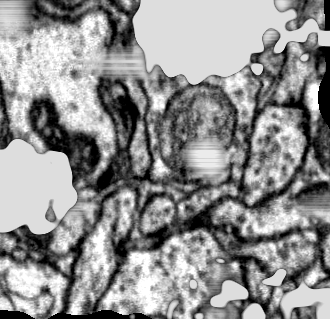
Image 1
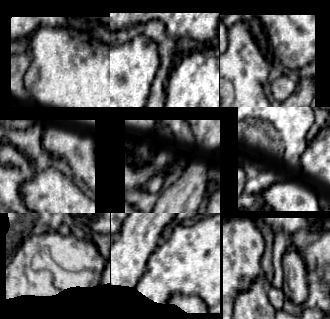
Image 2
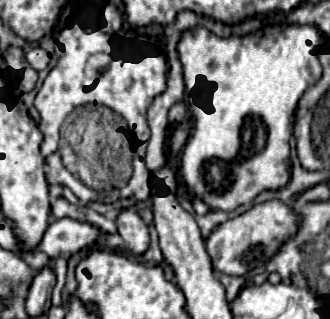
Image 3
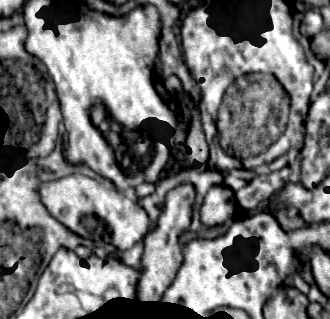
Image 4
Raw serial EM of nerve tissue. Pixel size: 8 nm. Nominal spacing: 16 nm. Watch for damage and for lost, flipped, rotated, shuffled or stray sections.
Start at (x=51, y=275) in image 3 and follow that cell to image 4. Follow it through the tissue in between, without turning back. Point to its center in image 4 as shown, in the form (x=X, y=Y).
(x=324, y=269)

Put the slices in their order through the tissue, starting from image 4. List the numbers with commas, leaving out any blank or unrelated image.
4, 1, 2, 3

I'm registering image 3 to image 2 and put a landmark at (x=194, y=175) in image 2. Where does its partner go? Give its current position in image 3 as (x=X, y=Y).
(x=166, y=205)

